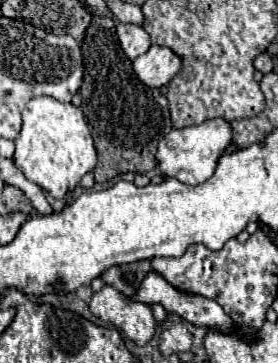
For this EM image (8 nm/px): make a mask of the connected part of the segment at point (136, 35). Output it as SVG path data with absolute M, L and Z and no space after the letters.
M117 24L117 38L119 44L125 52L125 56L129 60L135 60L137 56L145 54L151 46L149 34L143 30L143 26L135 26L135 24Z

